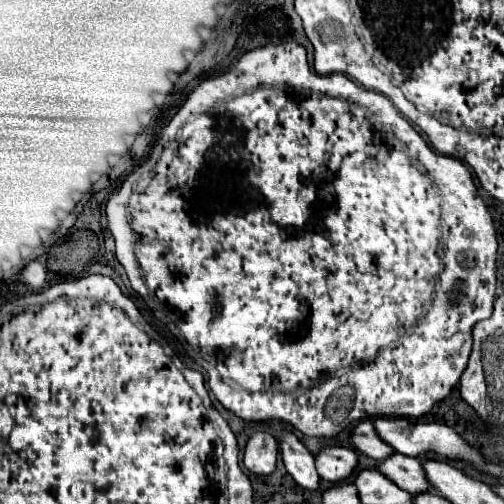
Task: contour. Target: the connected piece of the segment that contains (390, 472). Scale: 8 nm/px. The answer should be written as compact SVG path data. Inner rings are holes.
M393 454L393 458L387 458L379 464L379 472L383 472L389 480L393 480L397 486L407 490L409 494L423 494L431 490L431 484L425 476L425 470L417 458Z

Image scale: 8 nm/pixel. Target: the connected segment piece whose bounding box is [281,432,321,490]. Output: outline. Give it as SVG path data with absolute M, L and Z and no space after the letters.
M283 432L281 454L283 454L287 472L293 476L293 480L299 486L307 490L319 490L321 478L315 468L315 458L291 432Z

